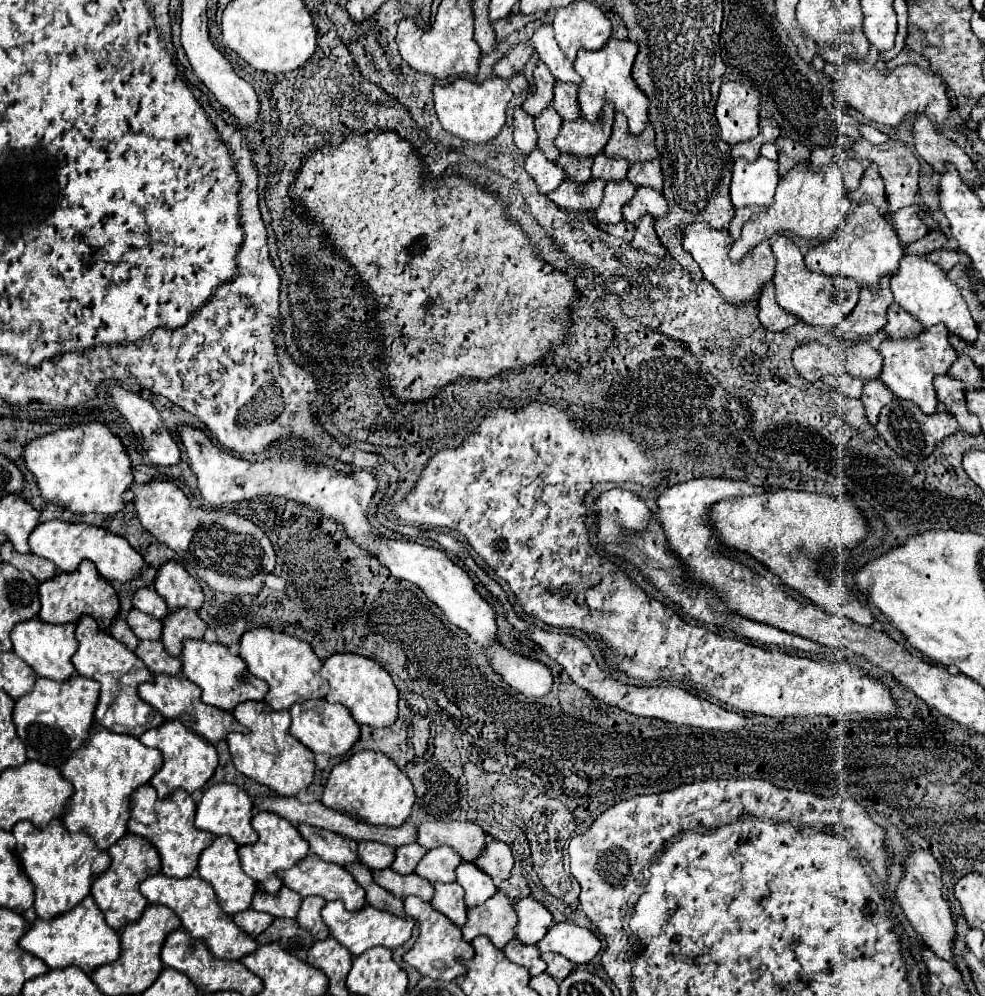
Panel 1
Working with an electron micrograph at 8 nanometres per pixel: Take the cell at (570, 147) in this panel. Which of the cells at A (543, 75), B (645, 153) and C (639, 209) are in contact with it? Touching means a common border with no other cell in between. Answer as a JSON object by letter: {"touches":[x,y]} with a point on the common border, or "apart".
{"A":"apart","B":{"touches":[611,131]},"C":"apart"}

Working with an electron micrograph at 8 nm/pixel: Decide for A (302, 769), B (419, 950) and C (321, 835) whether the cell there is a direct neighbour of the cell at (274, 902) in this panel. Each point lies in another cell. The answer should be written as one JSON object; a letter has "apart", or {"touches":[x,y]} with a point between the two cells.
{"A":"apart","B":"apart","C":"apart"}

